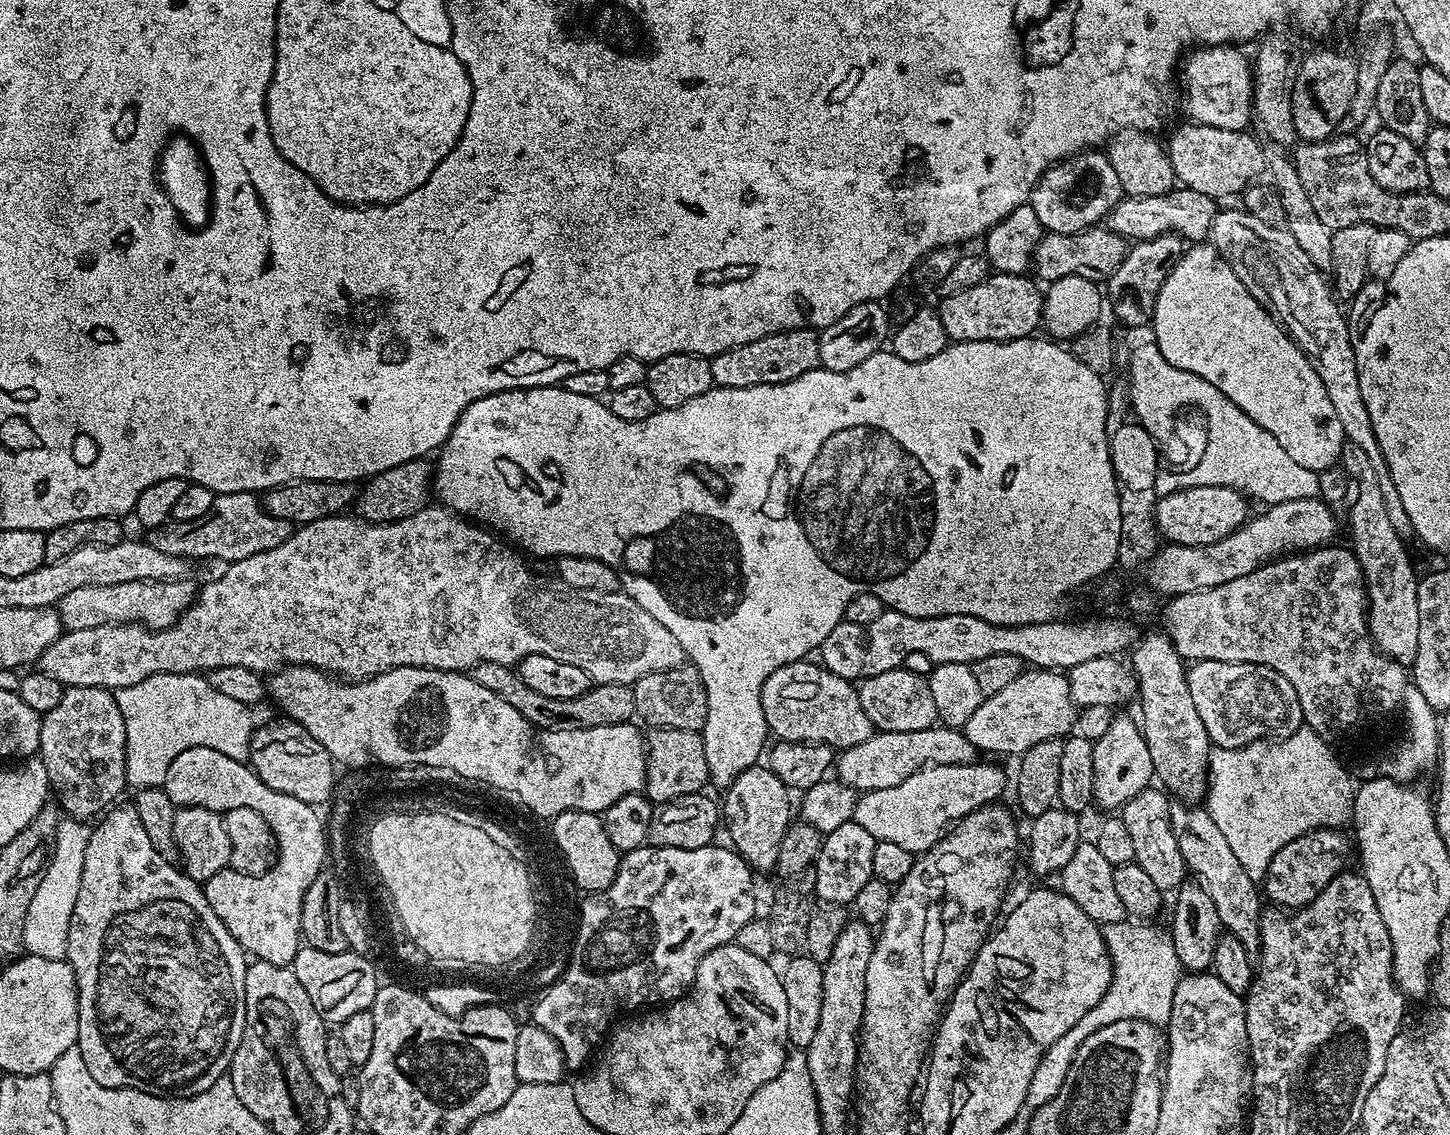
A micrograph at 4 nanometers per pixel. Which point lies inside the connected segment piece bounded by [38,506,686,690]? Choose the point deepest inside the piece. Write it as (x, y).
(355, 599)

